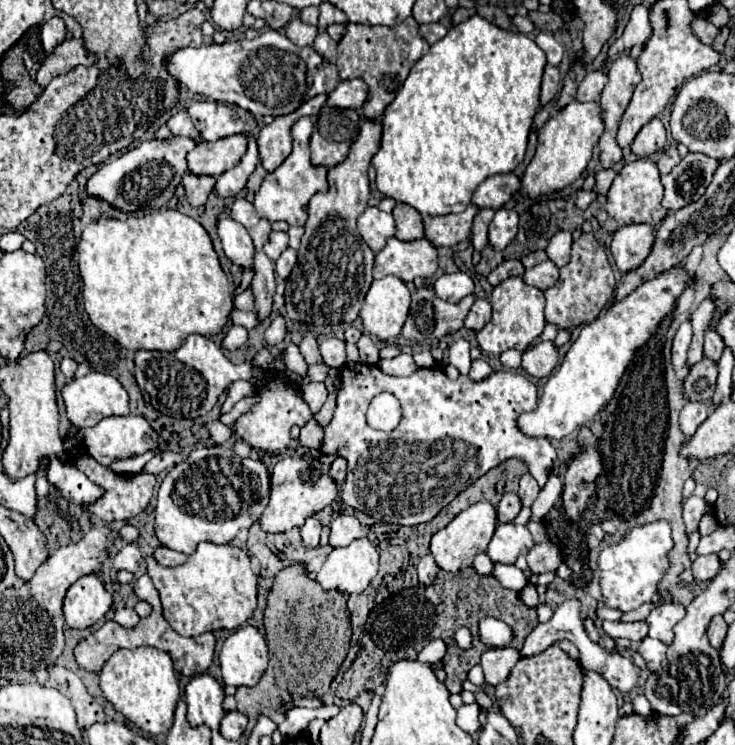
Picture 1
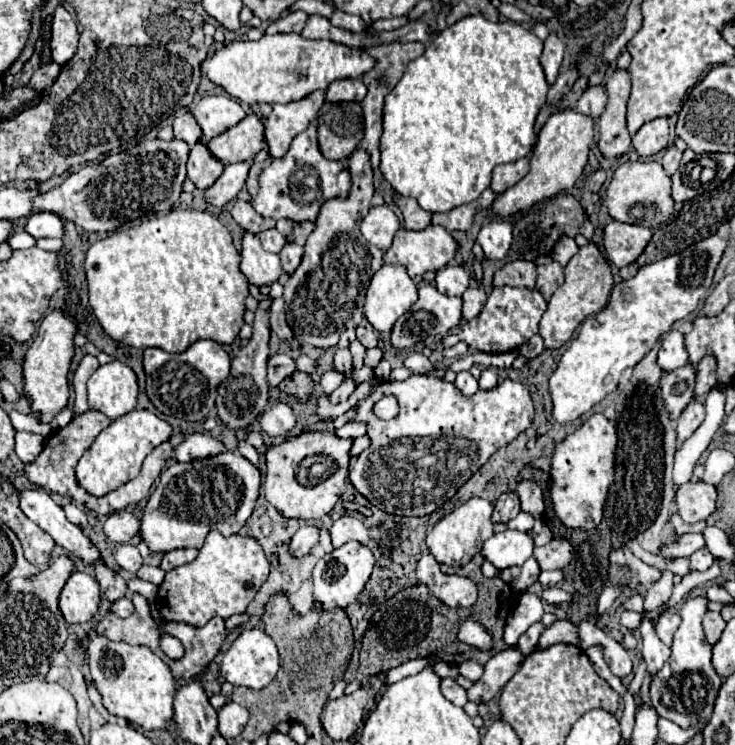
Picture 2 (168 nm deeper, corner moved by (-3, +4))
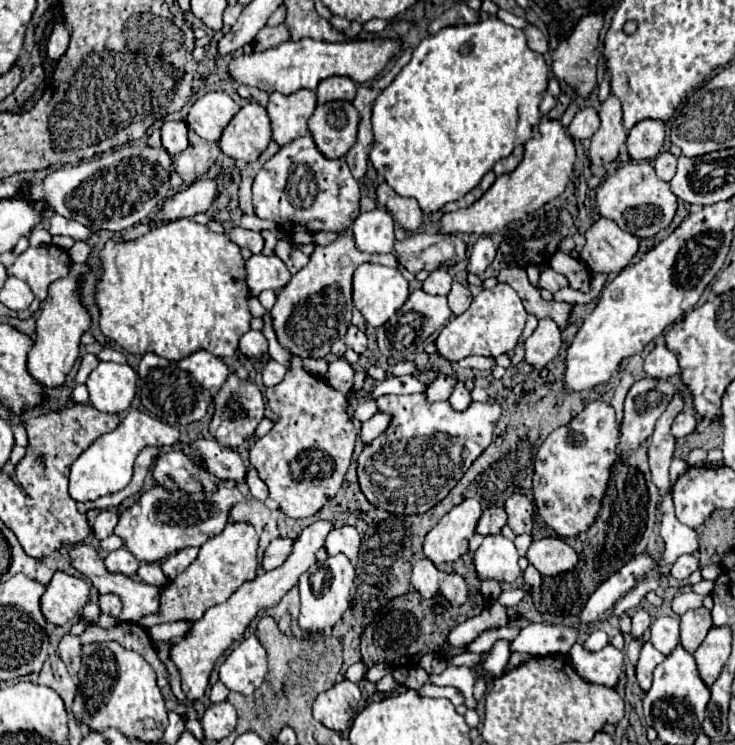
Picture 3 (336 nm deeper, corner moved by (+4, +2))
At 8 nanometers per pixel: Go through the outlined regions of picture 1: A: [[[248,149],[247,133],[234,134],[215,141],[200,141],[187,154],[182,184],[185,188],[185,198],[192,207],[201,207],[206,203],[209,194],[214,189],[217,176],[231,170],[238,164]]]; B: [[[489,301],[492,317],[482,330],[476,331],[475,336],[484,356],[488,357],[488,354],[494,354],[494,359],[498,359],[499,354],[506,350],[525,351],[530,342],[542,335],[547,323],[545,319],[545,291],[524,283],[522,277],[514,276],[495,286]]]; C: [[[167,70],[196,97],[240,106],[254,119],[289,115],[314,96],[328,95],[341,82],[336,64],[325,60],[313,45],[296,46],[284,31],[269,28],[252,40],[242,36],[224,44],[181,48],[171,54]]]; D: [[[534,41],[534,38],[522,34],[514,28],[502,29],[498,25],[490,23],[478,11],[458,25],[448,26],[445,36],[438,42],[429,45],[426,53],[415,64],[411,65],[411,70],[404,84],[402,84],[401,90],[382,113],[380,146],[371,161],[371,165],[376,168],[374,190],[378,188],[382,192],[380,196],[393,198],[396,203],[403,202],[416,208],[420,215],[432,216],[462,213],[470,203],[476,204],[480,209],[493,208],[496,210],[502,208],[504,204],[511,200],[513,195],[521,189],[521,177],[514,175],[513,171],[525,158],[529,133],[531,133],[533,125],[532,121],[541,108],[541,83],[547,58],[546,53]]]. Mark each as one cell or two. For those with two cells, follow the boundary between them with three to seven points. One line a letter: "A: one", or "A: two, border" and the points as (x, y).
A: two, border (185, 170), (198, 175), (207, 174), (216, 177)
B: one
C: one
D: two, border (512, 171), (494, 174), (487, 178), (473, 192), (472, 202)

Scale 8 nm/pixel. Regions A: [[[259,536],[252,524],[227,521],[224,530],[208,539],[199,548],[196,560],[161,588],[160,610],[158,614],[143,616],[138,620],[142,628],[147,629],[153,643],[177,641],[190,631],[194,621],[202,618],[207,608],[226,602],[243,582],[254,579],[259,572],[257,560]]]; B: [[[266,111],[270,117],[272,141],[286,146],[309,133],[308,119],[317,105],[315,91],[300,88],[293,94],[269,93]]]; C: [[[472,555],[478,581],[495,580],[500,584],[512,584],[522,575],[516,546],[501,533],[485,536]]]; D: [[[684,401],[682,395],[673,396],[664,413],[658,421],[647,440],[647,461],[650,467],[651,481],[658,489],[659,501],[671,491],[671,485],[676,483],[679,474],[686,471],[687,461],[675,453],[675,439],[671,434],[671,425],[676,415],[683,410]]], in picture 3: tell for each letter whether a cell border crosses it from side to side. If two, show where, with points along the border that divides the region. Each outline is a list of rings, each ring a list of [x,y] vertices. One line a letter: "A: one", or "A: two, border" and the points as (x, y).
A: two, border (193, 622), (189, 619), (177, 619), (175, 621), (155, 623), (147, 629)
B: one
C: one
D: two, border (674, 454), (671, 457), (668, 471), (671, 484)

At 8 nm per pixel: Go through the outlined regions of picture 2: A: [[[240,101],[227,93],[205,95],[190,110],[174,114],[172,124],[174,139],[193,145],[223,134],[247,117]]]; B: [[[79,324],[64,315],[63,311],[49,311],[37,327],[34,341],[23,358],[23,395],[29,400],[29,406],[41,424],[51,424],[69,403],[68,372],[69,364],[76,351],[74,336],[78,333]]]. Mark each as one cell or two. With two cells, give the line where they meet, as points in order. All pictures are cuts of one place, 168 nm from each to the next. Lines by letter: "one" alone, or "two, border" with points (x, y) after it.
A: two, border (190, 110), (198, 125), (205, 139)
B: one

